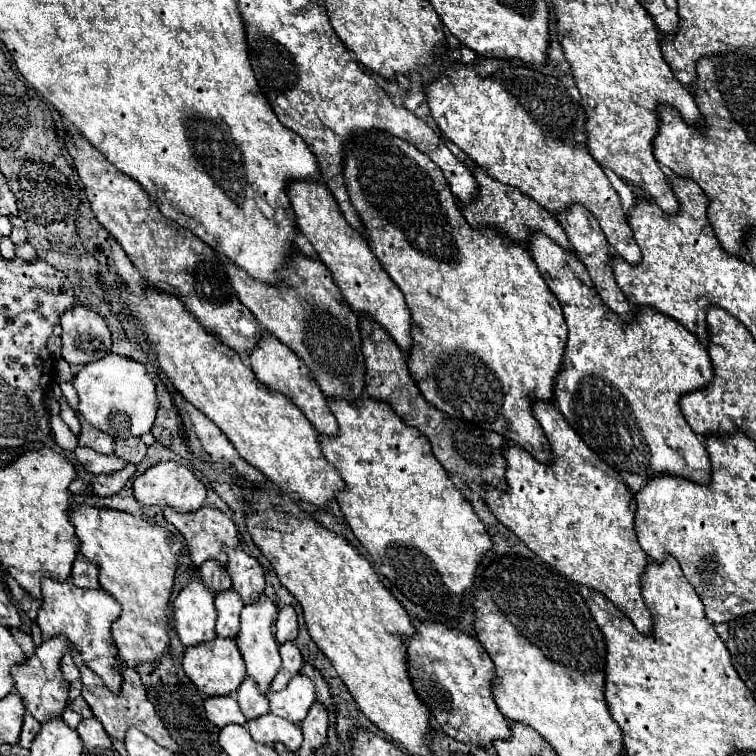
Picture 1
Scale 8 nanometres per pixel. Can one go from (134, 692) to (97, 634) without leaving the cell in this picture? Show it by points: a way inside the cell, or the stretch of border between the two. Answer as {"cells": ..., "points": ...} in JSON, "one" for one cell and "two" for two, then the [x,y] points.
{"cells":"two","points":[[71,650],[80,653],[84,664],[102,678],[104,684],[117,695],[120,693],[121,685],[123,684],[123,678],[119,671],[125,667]]}

